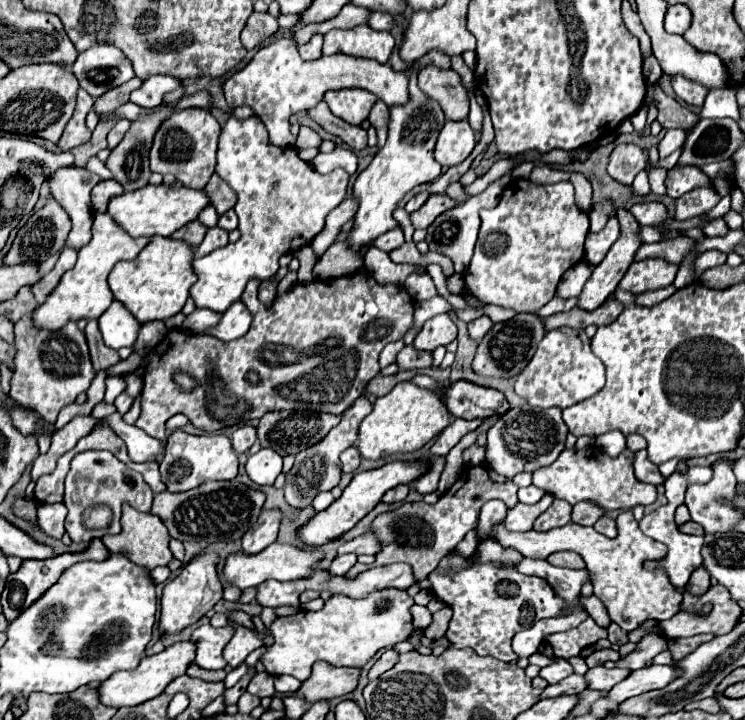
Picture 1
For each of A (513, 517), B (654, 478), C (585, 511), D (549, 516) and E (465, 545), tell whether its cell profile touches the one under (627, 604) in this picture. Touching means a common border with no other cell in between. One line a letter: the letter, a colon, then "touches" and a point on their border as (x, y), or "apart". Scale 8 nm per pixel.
A: touches (511, 529)
B: apart
C: touches (581, 526)
D: touches (550, 530)
E: touches (476, 536)

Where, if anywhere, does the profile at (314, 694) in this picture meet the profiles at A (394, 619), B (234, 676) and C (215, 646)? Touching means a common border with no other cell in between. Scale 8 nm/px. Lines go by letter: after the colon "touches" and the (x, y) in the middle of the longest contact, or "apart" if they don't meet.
A: touches (331, 664)
B: apart
C: apart

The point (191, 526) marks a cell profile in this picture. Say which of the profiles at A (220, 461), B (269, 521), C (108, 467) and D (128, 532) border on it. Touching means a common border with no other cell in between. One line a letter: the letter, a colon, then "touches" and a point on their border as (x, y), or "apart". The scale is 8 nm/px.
A: touches (199, 485)
B: touches (252, 524)
C: touches (152, 502)
D: touches (162, 523)

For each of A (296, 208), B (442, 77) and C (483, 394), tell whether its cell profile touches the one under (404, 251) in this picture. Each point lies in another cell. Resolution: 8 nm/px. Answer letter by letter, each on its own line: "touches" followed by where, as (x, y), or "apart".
A: apart
B: apart
C: apart

